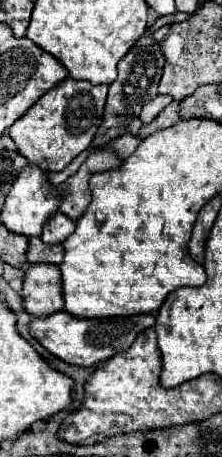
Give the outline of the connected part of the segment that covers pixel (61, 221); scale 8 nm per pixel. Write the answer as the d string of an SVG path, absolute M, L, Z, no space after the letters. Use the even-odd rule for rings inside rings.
M56 212L42 228L42 236L40 240L44 244L58 244L58 242L64 242L76 228L76 222L70 220L68 216L64 216L62 212Z

